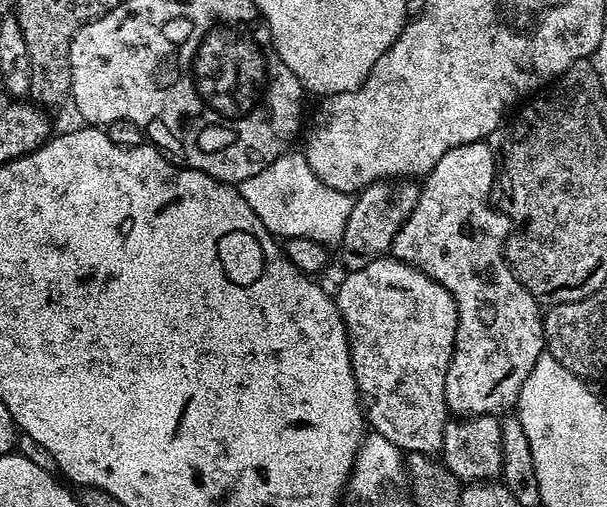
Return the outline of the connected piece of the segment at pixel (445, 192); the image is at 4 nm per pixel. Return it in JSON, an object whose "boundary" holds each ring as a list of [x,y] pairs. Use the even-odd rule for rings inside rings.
{"boundary":[[[487,140],[466,143],[462,147],[454,147],[450,151],[446,151],[446,155],[442,155],[442,159],[438,159],[436,166],[423,178],[418,203],[414,207],[410,219],[406,219],[406,223],[402,223],[398,235],[394,235],[394,243],[390,250],[391,256],[395,260],[402,261],[406,265],[412,265],[418,272],[425,273],[430,279],[437,281],[452,296],[456,304],[456,347],[452,350],[452,357],[448,361],[444,402],[448,405],[449,414],[455,415],[457,418],[487,417],[489,415],[500,415],[505,411],[511,410],[508,408],[511,405],[513,408],[520,400],[522,383],[526,383],[526,375],[530,375],[534,363],[538,363],[538,359],[546,349],[541,306],[528,294],[526,287],[522,287],[522,283],[517,277],[513,275],[512,268],[508,266],[504,256],[504,243],[508,239],[510,222],[501,210],[499,213],[498,210],[492,209],[491,203],[488,202],[492,197],[492,189],[494,193],[494,186],[497,184],[497,181],[496,155],[493,153],[491,144]]]}

